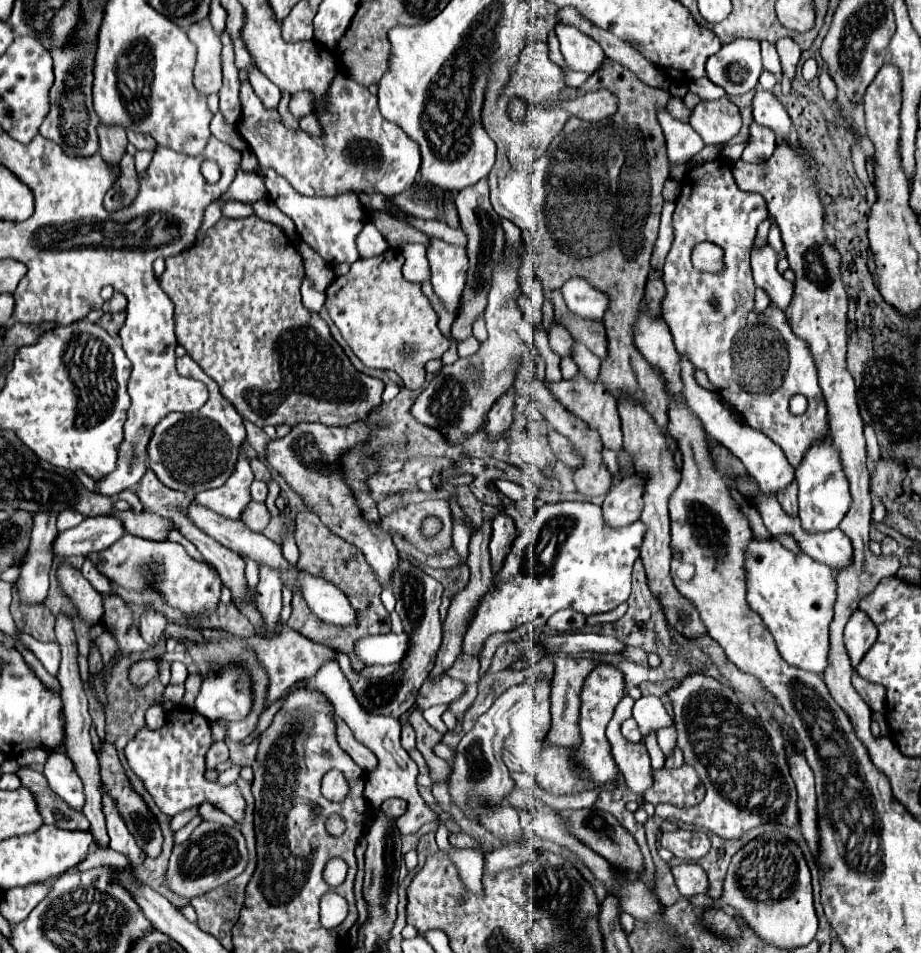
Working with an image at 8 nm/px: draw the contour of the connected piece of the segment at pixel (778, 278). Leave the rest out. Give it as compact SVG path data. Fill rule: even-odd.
M768 243L764 247L754 245L750 251L750 263L756 287L762 287L770 295L772 305L784 311L790 305L794 285L778 273L778 253Z

